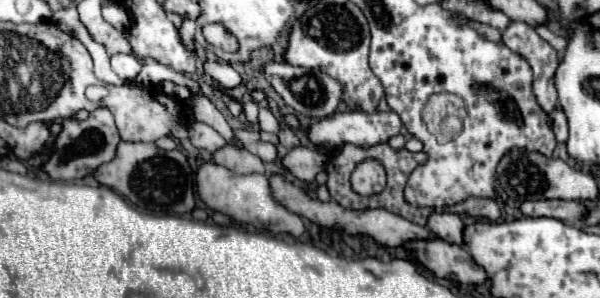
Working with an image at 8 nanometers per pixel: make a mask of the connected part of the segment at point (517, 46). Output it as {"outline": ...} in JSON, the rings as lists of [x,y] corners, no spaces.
{"outline":[[[511,22],[503,32],[503,42],[517,54],[521,54],[533,68],[533,94],[545,112],[557,106],[555,72],[559,66],[559,54],[549,46],[535,28],[523,22]]]}

